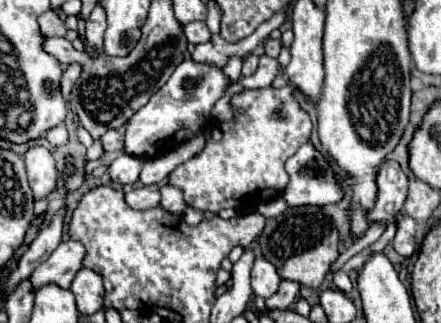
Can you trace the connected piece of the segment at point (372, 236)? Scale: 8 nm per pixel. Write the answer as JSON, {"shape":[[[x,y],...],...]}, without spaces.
{"shape":[[[373,223],[362,238],[355,240],[349,248],[342,251],[340,258],[338,258],[338,262],[332,266],[332,272],[338,272],[338,270],[340,270],[340,268],[342,268],[342,266],[352,258],[352,256],[355,256],[360,251],[376,242],[381,237],[385,229],[385,225]]]}

